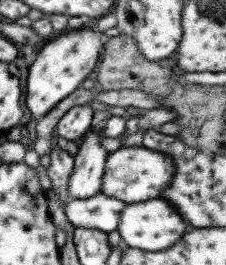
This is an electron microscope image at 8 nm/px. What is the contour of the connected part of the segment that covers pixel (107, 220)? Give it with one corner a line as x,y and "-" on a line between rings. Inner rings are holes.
96,193
89,199
74,199
65,203
64,211
74,228
99,229
109,234
118,229
124,201

